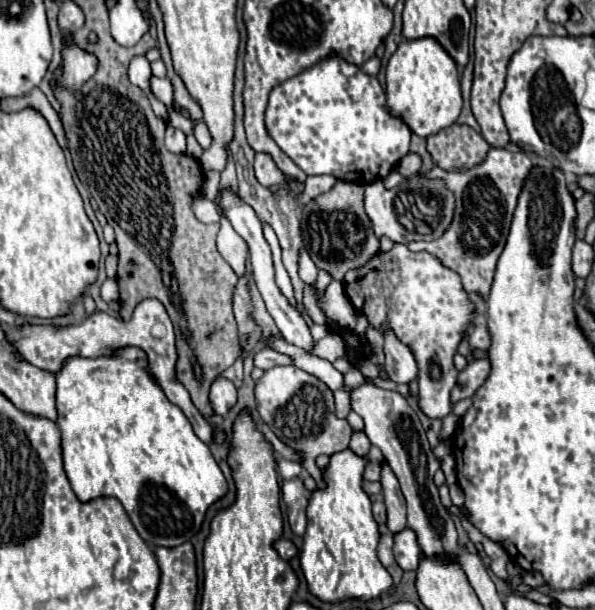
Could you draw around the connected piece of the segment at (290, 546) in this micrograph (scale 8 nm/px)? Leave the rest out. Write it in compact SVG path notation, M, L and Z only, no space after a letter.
M280 539L280 541L276 541L274 547L276 547L276 551L280 553L280 557L286 559L286 561L290 561L292 557L298 555L298 549L296 549L296 545L294 545L290 539Z

